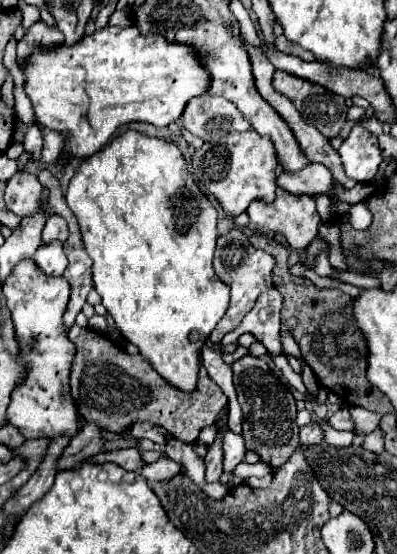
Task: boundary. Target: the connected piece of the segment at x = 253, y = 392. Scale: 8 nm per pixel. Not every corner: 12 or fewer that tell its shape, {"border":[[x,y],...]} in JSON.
{"border":[[260,358],[232,364],[248,450],[274,470],[298,440],[296,400]]}

